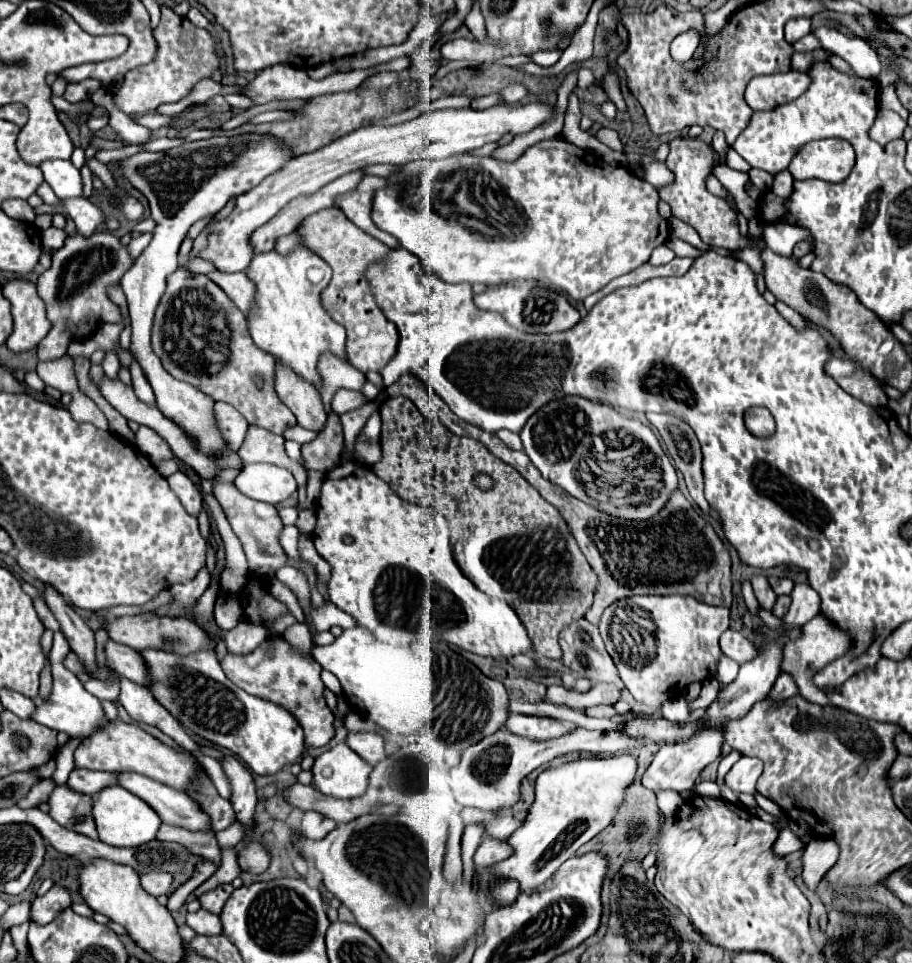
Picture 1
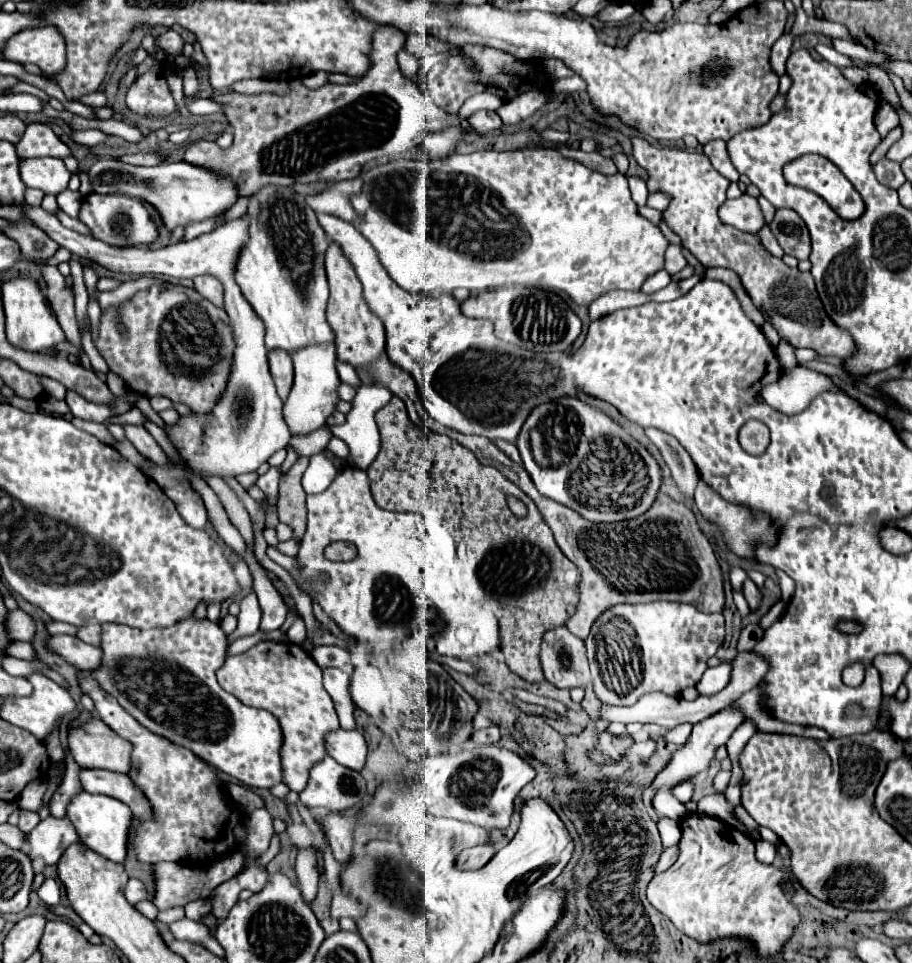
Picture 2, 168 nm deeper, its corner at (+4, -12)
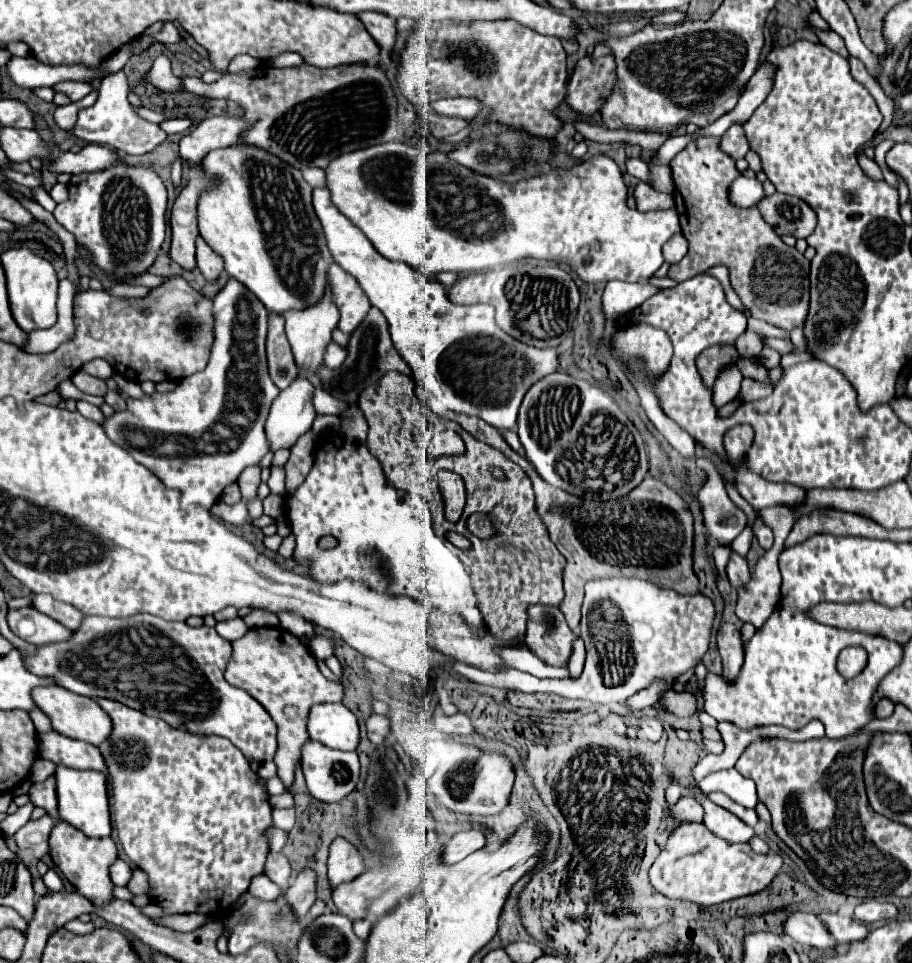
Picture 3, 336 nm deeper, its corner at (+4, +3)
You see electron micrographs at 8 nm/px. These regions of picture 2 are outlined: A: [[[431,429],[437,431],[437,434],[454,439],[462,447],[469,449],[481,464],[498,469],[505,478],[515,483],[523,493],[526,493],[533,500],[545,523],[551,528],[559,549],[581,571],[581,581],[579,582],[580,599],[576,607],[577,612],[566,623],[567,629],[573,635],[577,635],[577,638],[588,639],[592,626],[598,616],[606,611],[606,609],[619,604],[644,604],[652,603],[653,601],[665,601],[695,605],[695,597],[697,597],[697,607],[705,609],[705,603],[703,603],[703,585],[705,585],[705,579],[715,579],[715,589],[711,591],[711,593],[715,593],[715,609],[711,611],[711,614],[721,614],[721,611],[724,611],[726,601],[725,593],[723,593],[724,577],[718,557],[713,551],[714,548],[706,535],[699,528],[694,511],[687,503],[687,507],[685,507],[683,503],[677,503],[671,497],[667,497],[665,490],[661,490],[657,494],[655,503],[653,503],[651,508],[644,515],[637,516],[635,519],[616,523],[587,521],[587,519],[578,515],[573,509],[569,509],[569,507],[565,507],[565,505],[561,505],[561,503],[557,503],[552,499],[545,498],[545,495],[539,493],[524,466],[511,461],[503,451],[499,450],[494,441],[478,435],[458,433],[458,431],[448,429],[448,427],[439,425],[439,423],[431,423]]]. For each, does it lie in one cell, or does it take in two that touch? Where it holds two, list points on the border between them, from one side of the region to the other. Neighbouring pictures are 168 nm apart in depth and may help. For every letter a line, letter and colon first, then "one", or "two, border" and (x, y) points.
A: one

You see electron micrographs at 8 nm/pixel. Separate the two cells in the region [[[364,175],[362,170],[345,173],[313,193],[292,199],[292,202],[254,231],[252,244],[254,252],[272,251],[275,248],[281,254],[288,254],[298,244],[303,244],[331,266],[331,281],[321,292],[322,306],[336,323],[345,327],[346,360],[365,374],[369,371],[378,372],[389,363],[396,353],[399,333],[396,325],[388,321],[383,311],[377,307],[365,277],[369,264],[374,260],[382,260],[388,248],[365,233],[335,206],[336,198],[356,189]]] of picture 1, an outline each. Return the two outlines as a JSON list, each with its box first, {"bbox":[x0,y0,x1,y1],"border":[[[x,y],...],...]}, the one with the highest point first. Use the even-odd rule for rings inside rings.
[{"bbox":[252,170,364,252],"border":[[[355,170],[352,173],[345,173],[337,179],[330,183],[326,183],[323,187],[319,188],[313,193],[308,193],[306,195],[299,195],[299,197],[292,199],[292,202],[281,208],[277,214],[275,214],[267,223],[264,223],[262,227],[259,227],[254,231],[252,236],[252,244],[254,247],[254,252],[266,252],[272,251],[276,247],[277,240],[284,235],[290,235],[294,232],[300,223],[309,217],[309,215],[317,213],[317,211],[322,211],[328,207],[335,206],[335,200],[338,196],[344,195],[353,189],[356,189],[357,185],[361,182],[362,177],[364,177],[364,172],[362,170]]]},{"bbox":[275,206,399,374],"border":[[[336,206],[309,215],[294,232],[279,238],[275,249],[281,254],[288,254],[298,244],[307,246],[331,266],[332,278],[321,292],[321,302],[332,319],[345,327],[346,360],[364,374],[369,371],[378,372],[395,355],[399,333],[396,325],[388,321],[383,311],[377,307],[369,290],[365,271],[374,260],[382,260],[388,248],[372,235],[365,233]]]}]

